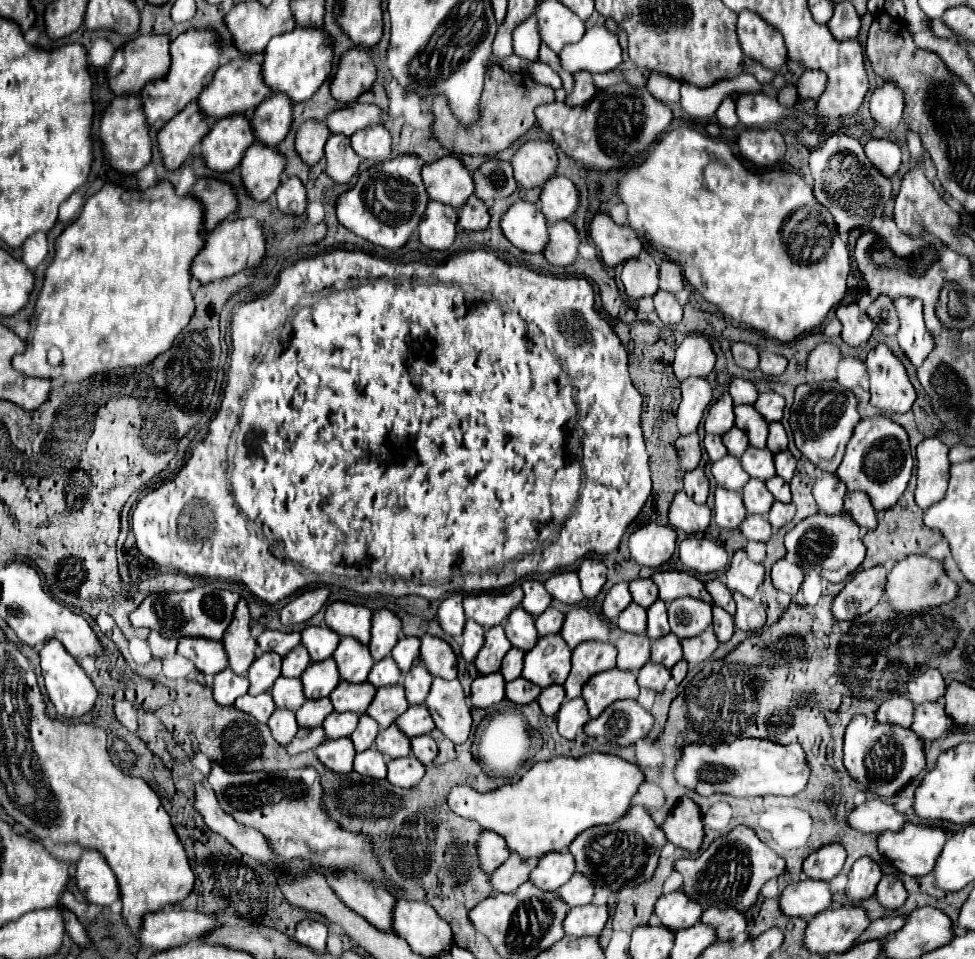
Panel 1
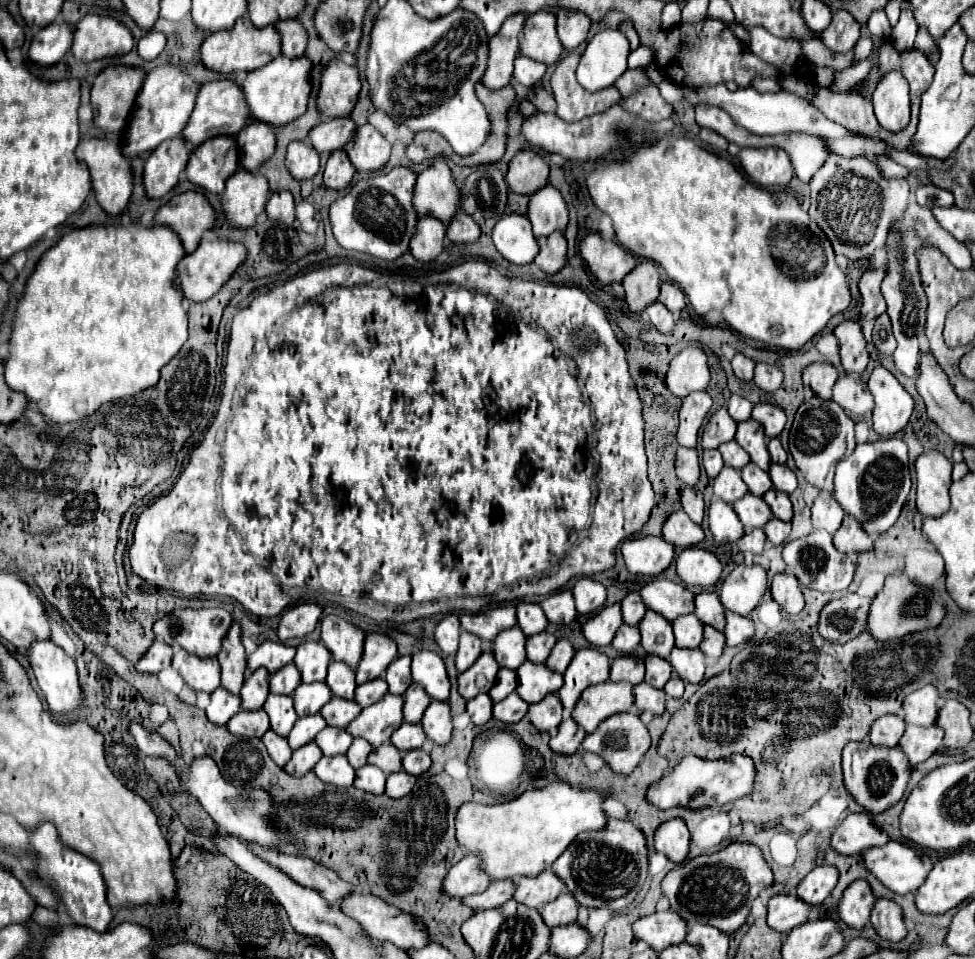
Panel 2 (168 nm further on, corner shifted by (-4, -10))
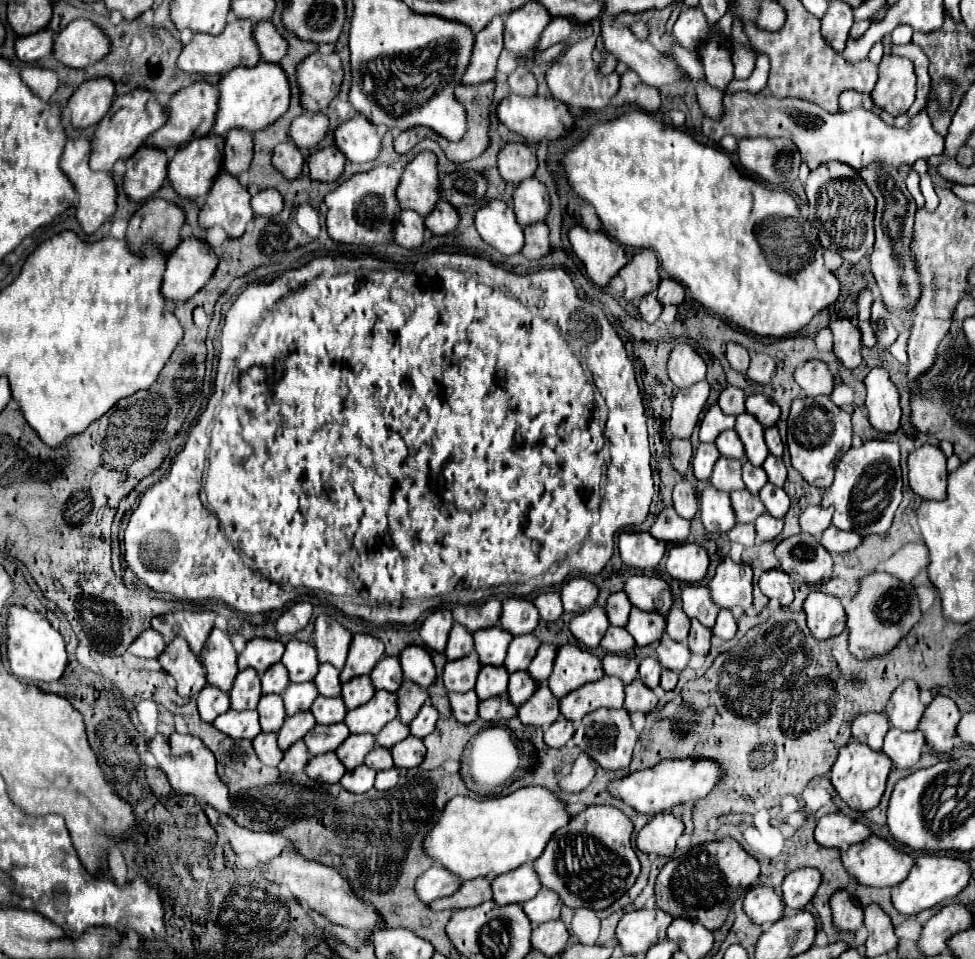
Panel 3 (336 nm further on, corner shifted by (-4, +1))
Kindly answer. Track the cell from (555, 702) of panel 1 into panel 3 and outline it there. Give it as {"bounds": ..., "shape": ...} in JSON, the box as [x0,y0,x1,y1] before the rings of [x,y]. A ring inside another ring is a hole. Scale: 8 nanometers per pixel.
{"bounds":[519,681,559,727],"shape":[[[547,681],[539,683],[537,693],[533,693],[533,697],[519,707],[519,719],[525,725],[549,727],[553,721],[557,721],[559,715],[559,699],[551,693]]]}

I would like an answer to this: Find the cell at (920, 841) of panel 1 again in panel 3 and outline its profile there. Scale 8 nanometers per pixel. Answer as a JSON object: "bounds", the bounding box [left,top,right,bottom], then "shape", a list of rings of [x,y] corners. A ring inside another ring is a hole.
{"bounds":[841,835,915,887],"shape":[[[871,835],[869,839],[849,845],[849,849],[841,853],[843,861],[845,861],[845,869],[849,869],[849,873],[861,883],[861,885],[871,885],[871,887],[895,887],[897,881],[905,881],[905,877],[909,875],[909,869],[915,865],[915,859],[897,849],[895,845],[891,845],[887,839]]]}

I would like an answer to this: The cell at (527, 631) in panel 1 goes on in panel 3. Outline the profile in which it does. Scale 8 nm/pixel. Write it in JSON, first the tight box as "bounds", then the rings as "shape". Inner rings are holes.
{"bounds":[473,625,513,665],"shape":[[[499,625],[473,633],[473,639],[475,639],[475,651],[479,653],[483,665],[503,665],[509,643],[513,641],[513,637]]]}

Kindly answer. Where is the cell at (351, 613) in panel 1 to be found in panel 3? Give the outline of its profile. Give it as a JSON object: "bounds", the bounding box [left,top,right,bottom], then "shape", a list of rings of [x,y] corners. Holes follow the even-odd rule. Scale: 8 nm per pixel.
{"bounds":[315,615,353,669],"shape":[[[319,615],[315,619],[315,647],[317,647],[319,663],[331,663],[337,669],[343,669],[351,639],[353,633],[335,619],[327,615]]]}

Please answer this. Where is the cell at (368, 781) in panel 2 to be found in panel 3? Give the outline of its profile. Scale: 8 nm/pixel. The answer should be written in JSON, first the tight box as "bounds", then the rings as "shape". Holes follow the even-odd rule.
{"bounds":[339,765,377,793],"shape":[[[359,765],[357,769],[347,771],[339,783],[341,783],[345,789],[353,791],[353,793],[365,793],[365,791],[373,789],[373,785],[375,785],[375,775],[377,775],[375,769],[371,769],[371,767],[367,767],[367,765]]]}

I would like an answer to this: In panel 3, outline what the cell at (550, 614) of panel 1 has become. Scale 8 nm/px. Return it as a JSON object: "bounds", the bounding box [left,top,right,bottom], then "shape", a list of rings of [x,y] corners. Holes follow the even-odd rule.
{"bounds":[505,633,541,673],"shape":[[[533,633],[521,635],[521,637],[513,637],[513,641],[509,645],[507,659],[505,659],[505,667],[509,669],[509,673],[513,673],[517,669],[527,669],[531,659],[535,657],[539,645],[541,645],[541,641]]]}

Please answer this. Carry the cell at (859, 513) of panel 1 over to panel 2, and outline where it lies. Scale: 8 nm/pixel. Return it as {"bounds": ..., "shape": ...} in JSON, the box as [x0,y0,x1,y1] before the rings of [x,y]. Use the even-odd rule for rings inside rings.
{"bounds":[833,516,873,554],"shape":[[[845,516],[841,528],[833,534],[833,544],[843,554],[849,554],[849,552],[859,554],[873,548],[873,540],[863,532],[861,524],[849,516]]]}

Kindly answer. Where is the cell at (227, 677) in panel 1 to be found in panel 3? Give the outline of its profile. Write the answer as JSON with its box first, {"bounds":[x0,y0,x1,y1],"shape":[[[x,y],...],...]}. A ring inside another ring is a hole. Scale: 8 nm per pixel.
{"bounds":[197,685,231,723],"shape":[[[205,685],[203,691],[197,697],[197,707],[199,707],[199,715],[205,723],[213,723],[221,713],[229,711],[231,701],[229,701],[229,693],[213,687],[213,685]]]}

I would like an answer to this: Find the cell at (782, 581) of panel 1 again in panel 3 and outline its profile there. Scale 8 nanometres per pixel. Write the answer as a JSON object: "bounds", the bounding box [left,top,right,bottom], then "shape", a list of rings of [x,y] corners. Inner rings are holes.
{"bounds":[759,569,795,607],"shape":[[[771,569],[759,577],[759,587],[769,599],[779,599],[783,607],[791,605],[795,595],[793,595],[793,585],[789,575],[783,569]]]}

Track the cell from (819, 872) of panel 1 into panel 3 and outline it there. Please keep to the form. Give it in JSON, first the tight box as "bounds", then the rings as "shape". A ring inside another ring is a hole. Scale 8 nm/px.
{"bounds":[781,867,821,911],"shape":[[[803,867],[803,869],[791,871],[781,885],[785,905],[795,911],[803,909],[815,897],[819,885],[821,885],[821,871],[819,869]]]}

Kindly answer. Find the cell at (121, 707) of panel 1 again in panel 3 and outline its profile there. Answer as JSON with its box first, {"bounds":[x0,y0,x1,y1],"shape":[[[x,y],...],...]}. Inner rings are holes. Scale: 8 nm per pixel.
{"bounds":[147,733,233,815],"shape":[[[157,733],[147,741],[147,749],[155,755],[157,765],[165,772],[173,791],[181,795],[193,795],[199,801],[205,801],[219,813],[229,815],[233,811],[233,795],[229,787],[219,779],[215,755],[205,747],[205,743],[195,735],[173,733],[171,737]]]}

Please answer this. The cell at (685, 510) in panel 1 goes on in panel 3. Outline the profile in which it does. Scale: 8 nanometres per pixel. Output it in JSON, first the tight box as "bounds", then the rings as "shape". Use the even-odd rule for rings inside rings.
{"bounds":[649,507,691,541],"shape":[[[667,507],[657,515],[657,521],[649,529],[649,533],[653,533],[653,537],[663,541],[685,541],[689,529],[691,529],[691,521],[679,517],[673,507]]]}

